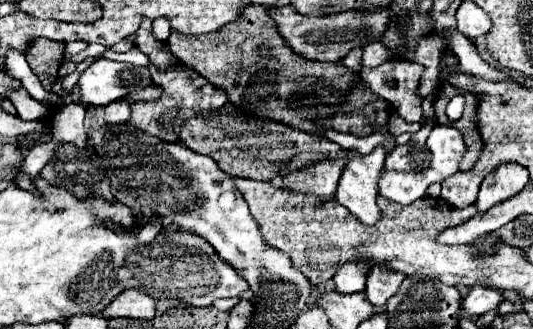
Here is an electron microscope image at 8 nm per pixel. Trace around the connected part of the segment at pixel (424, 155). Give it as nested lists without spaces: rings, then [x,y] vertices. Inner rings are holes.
[[[420,128],[404,146],[396,146],[386,156],[388,170],[402,170],[402,172],[420,172],[420,168],[428,168],[430,164],[430,150],[426,146],[426,132]]]

